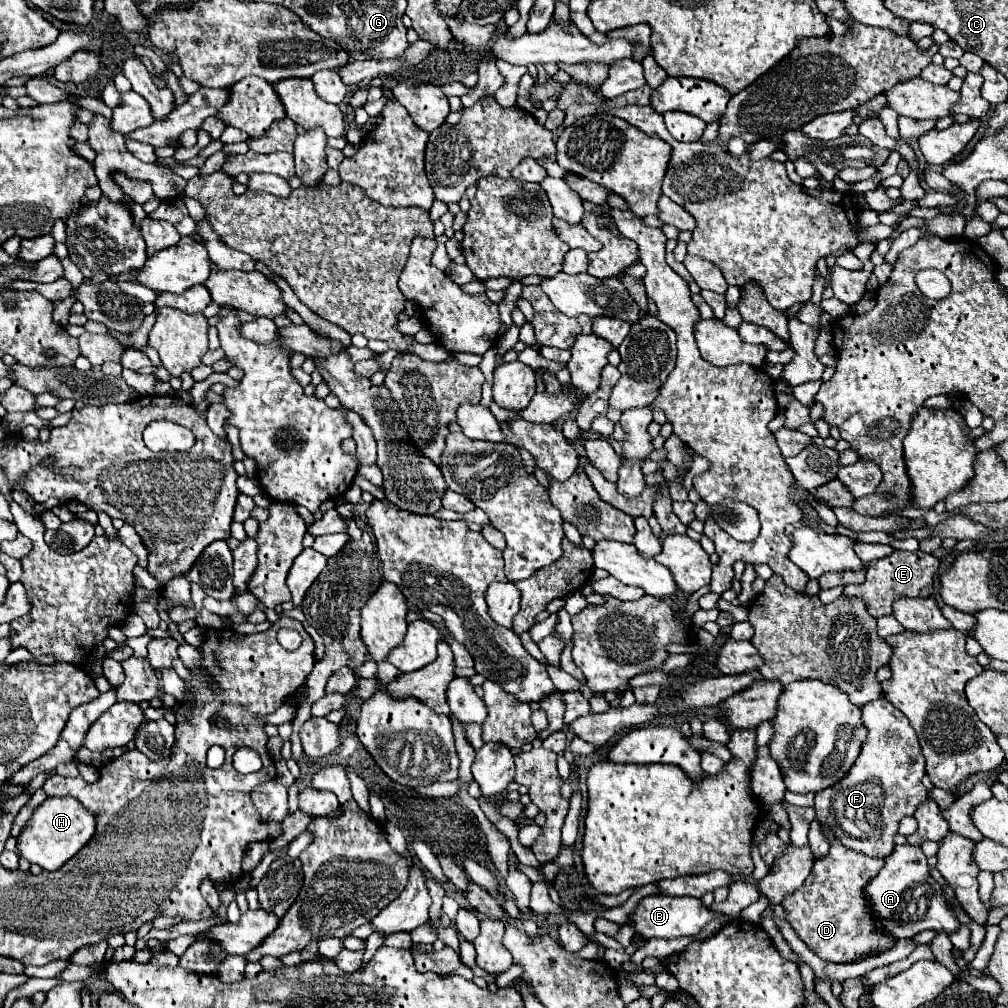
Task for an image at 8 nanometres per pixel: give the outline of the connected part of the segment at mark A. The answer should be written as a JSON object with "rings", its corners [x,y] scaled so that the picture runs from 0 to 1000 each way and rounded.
{"rings":[[[889,838],[887,846],[877,852],[877,860],[871,864],[871,868],[857,878],[857,890],[863,896],[863,906],[869,920],[887,932],[907,930],[917,922],[944,926],[952,918],[950,910],[937,894],[933,878],[921,866],[919,848],[907,838]]]}

